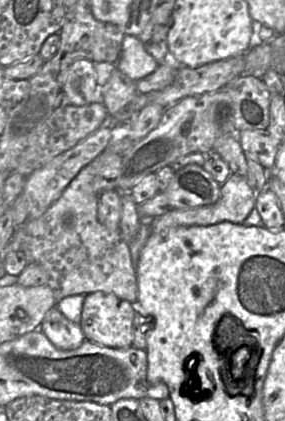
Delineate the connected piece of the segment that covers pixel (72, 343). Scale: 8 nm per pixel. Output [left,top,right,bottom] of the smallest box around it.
[39,307,86,350]

